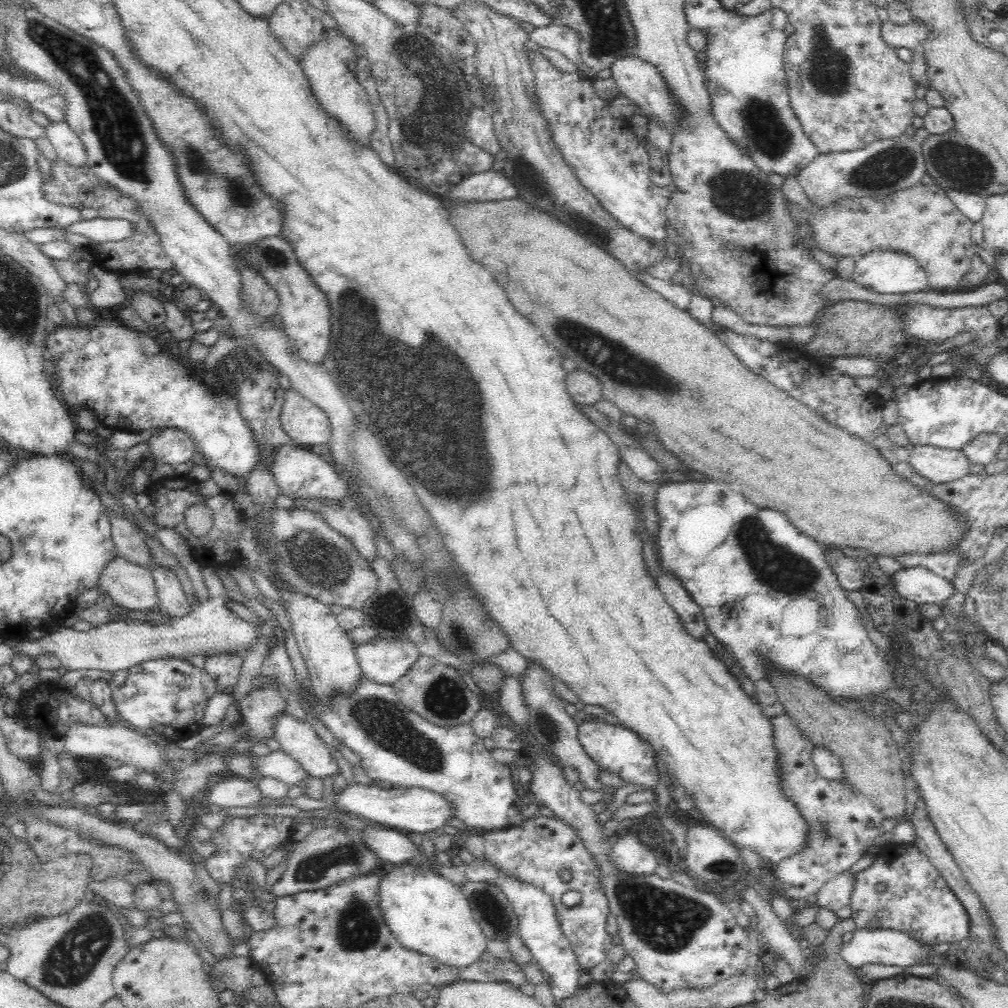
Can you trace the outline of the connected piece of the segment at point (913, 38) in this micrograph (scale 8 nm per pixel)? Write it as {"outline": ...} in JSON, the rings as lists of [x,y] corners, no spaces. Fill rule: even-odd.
{"outline":[[[889,20],[881,23],[880,36],[882,42],[894,48],[920,49],[920,44],[926,40],[928,25],[913,21],[905,25],[895,25]]]}

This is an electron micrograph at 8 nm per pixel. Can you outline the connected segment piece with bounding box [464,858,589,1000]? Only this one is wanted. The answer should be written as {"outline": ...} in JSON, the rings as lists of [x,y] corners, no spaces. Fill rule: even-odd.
{"outline":[[[486,858],[481,861],[475,860],[464,866],[465,878],[470,882],[496,883],[501,892],[506,895],[512,908],[518,917],[519,937],[532,955],[532,962],[548,976],[551,991],[555,1000],[562,1000],[572,996],[581,984],[589,978],[588,968],[582,968],[577,961],[572,945],[561,931],[555,906],[550,896],[546,895],[540,888],[517,882],[516,879],[508,877],[504,871],[500,871],[490,865]]]}

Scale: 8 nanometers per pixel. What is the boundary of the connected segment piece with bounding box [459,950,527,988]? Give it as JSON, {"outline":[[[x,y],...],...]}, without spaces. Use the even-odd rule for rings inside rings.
{"outline":[[[484,950],[478,960],[459,970],[460,979],[474,982],[506,982],[520,987],[527,983],[526,976],[514,961],[501,959]]]}

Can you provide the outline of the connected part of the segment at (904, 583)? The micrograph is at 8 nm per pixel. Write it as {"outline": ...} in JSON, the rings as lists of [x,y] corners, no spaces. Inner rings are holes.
{"outline":[[[923,566],[899,568],[888,575],[896,595],[902,600],[940,605],[954,594],[954,585]]]}

